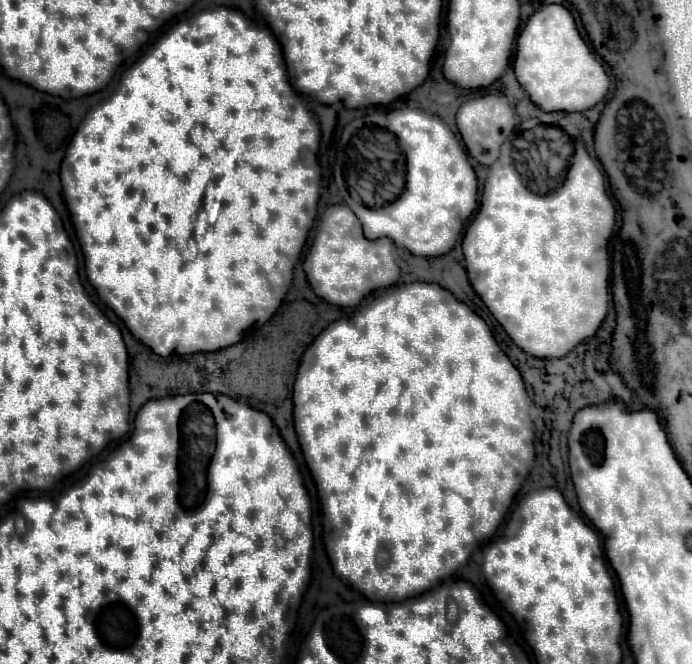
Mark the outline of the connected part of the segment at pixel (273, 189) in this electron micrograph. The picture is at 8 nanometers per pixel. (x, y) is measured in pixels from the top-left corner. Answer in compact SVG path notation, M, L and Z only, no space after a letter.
M219 7L177 23L163 39L159 39L153 51L152 48L126 72L115 95L81 121L59 169L63 197L81 243L89 283L95 287L99 299L117 313L137 341L161 357L173 353L189 355L199 351L221 351L239 343L247 329L265 325L265 321L269 321L281 305L293 281L293 267L313 225L319 199L319 123L311 111L303 107L301 97L295 97L287 79L281 47L273 33L267 27L245 19L239 11Z

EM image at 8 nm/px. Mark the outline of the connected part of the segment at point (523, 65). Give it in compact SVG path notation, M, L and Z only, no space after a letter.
M545 5L529 17L517 39L513 69L521 89L547 113L583 113L601 103L609 89L609 77L601 61L579 37L573 15L561 5Z

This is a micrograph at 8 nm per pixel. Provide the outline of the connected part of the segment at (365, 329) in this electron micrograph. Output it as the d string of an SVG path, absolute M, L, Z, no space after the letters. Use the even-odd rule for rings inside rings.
M415 281L397 287L354 312L348 321L342 318L325 328L303 353L299 363L297 381L293 385L293 423L323 505L324 543L335 573L377 603L413 599L421 595L419 591L425 593L441 579L451 577L469 559L473 547L497 531L523 483L525 469L529 469L529 463L533 461L533 423L527 409L529 397L521 375L493 339L487 323L435 283ZM517 457L523 457L523 463L517 463Z

